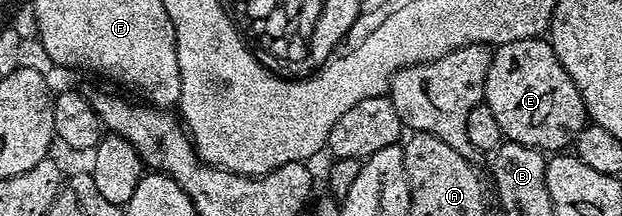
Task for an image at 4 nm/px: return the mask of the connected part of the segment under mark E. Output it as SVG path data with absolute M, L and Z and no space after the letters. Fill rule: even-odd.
M543 37L526 39L525 41L509 41L508 43L501 43L492 50L489 73L485 77L485 85L483 86L483 103L489 109L493 109L493 117L497 117L497 125L501 125L501 133L503 134L504 140L520 143L521 145L529 145L544 153L559 153L564 149L570 148L572 144L574 144L577 136L581 133L581 129L587 126L589 122L589 116L585 109L585 105L583 104L583 98L577 89L577 85L573 81L573 77L569 77L569 73L565 73L561 61L557 57L557 53L551 48L550 42Z

